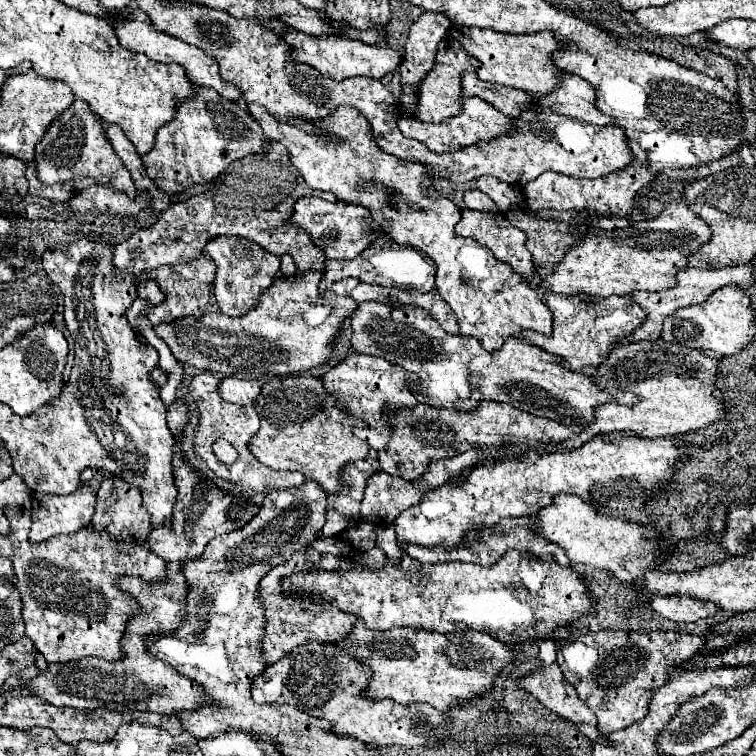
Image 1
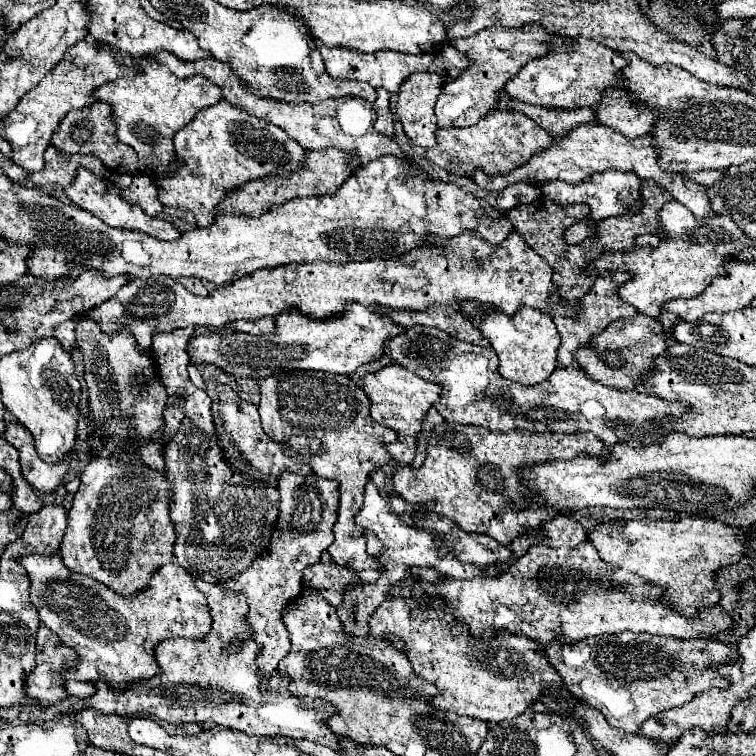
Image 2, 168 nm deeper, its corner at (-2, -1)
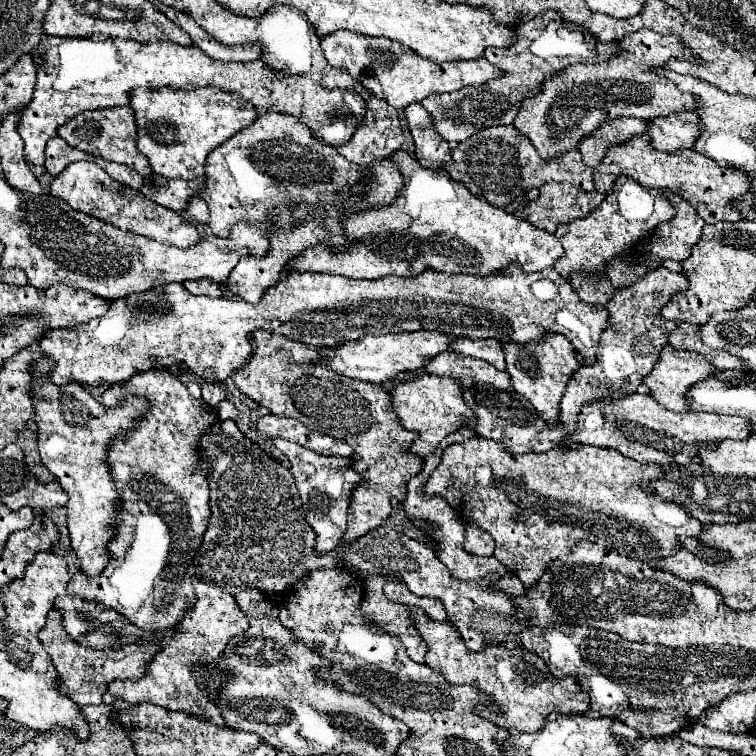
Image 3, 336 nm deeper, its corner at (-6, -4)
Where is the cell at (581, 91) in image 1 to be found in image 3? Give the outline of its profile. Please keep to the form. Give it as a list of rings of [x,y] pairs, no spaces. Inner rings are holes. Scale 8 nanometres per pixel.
[[[681,113],[671,117],[657,117],[651,121],[647,135],[653,141],[653,147],[659,151],[675,153],[679,149],[693,149],[699,137],[701,121],[697,113]]]

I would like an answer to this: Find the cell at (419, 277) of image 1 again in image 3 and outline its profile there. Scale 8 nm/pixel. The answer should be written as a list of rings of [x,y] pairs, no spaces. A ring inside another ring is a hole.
[[[511,265],[507,271],[503,273],[497,273],[497,275],[487,275],[487,277],[475,277],[475,275],[449,275],[449,273],[437,273],[437,271],[423,271],[421,275],[417,277],[395,277],[395,275],[389,275],[389,277],[383,277],[383,279],[375,279],[375,281],[367,281],[367,279],[347,279],[347,277],[339,277],[339,275],[327,275],[327,273],[301,273],[301,271],[291,271],[283,281],[279,281],[275,287],[271,287],[261,303],[257,305],[251,305],[251,307],[245,307],[245,301],[241,299],[225,299],[225,297],[219,297],[219,299],[211,299],[211,297],[195,297],[191,295],[181,283],[171,283],[171,285],[163,285],[159,289],[149,289],[147,293],[139,293],[139,295],[133,295],[133,297],[127,297],[127,299],[117,299],[111,303],[111,309],[107,311],[107,315],[103,315],[101,319],[91,319],[89,323],[83,323],[83,325],[77,325],[75,329],[53,329],[49,331],[43,341],[39,343],[41,347],[41,355],[43,357],[51,357],[55,361],[55,369],[49,373],[51,381],[55,385],[67,385],[67,383],[79,383],[79,385],[89,385],[89,387],[99,387],[101,383],[107,383],[107,385],[123,385],[125,381],[129,381],[135,373],[143,373],[143,371],[149,371],[149,369],[165,369],[165,367],[171,367],[175,363],[185,363],[197,377],[201,379],[209,379],[209,381],[225,381],[233,371],[237,371],[239,367],[243,367],[247,363],[249,355],[253,354],[253,350],[250,346],[248,335],[257,331],[257,329],[265,329],[269,333],[279,333],[279,335],[285,335],[289,339],[299,339],[299,341],[305,341],[305,343],[311,343],[313,347],[339,347],[347,341],[357,341],[359,337],[365,337],[367,333],[371,335],[385,335],[385,333],[401,333],[401,331],[419,331],[419,329],[431,329],[431,331],[439,331],[439,333],[447,333],[451,337],[469,337],[469,339],[499,339],[499,341],[515,341],[515,343],[535,343],[535,341],[541,341],[545,335],[549,333],[559,333],[563,337],[567,337],[573,347],[577,349],[577,353],[583,357],[583,361],[587,365],[593,365],[595,363],[595,357],[597,357],[597,347],[599,347],[599,337],[601,333],[609,327],[609,313],[605,307],[601,305],[591,305],[591,303],[583,303],[579,299],[579,295],[571,289],[569,281],[563,279],[555,269],[543,269],[539,273],[523,273],[517,265]]]

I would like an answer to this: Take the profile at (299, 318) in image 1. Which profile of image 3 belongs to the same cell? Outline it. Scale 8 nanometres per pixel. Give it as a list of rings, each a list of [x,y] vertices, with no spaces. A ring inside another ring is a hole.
[[[413,331],[413,333],[389,333],[389,335],[365,335],[359,341],[349,341],[347,345],[341,345],[337,349],[323,351],[321,365],[327,365],[327,369],[335,369],[337,373],[343,373],[351,379],[369,381],[375,385],[381,385],[389,379],[393,379],[399,373],[417,371],[427,365],[433,357],[439,353],[451,351],[449,349],[451,339],[445,333],[439,331]]]

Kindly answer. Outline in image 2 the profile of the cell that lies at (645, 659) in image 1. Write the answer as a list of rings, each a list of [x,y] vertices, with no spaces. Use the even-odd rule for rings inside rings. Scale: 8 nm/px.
[[[611,634],[575,644],[555,640],[547,648],[547,658],[571,696],[595,706],[613,728],[633,734],[647,718],[683,706],[703,690],[727,688],[727,680],[709,670],[709,666],[735,660],[735,650],[731,644],[711,638],[685,640],[651,634]]]

